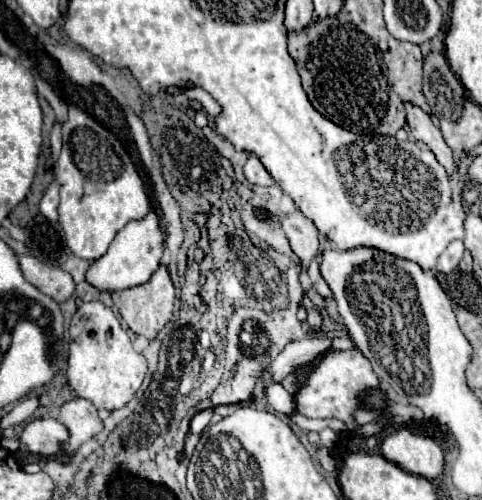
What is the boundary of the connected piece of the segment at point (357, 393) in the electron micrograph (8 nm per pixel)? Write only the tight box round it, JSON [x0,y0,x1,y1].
[296,350,378,428]

